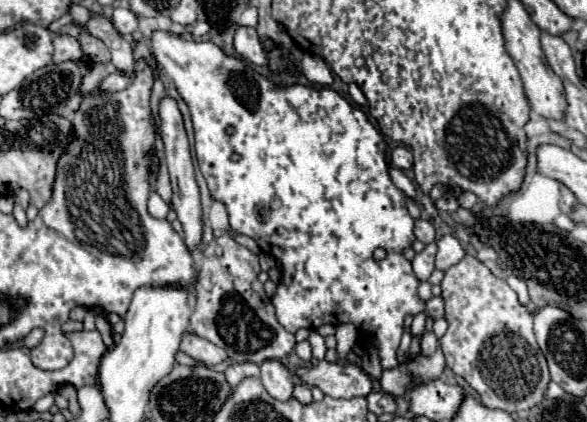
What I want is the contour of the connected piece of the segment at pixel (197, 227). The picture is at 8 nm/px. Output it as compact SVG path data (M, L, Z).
M171 97L161 99L159 115L161 115L161 139L165 143L165 163L169 167L171 187L173 187L171 203L173 203L173 209L177 213L177 219L183 223L185 245L187 245L189 251L195 251L201 245L201 237L203 237L203 211L201 211L199 185L197 185L195 173L193 173L193 159L191 159L189 139L187 139L187 133L185 133L185 127L183 127L183 117L179 113L179 107Z

